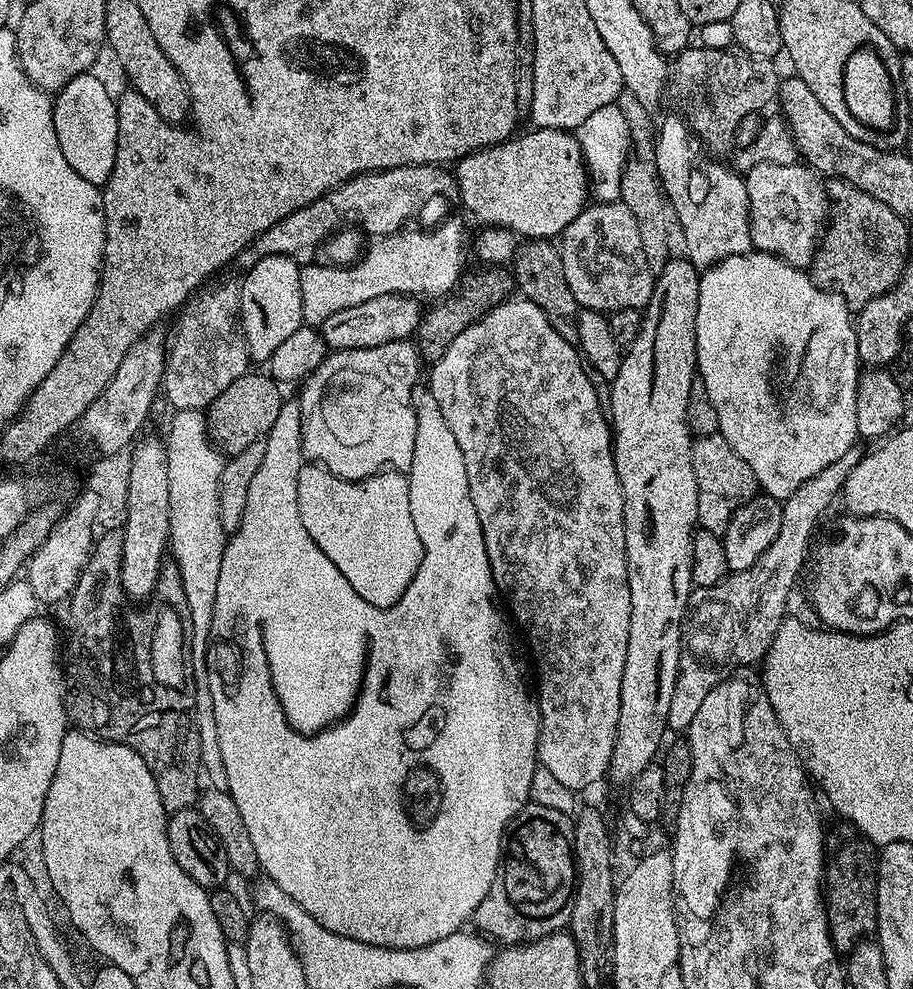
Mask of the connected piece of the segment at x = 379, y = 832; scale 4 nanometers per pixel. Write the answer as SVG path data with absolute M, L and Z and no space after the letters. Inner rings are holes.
M417 386L412 391L412 405L416 411L416 437L414 438L414 462L406 473L409 484L410 513L414 518L415 529L424 547L424 557L417 573L410 578L409 586L401 589L401 596L389 604L375 604L368 600L367 596L361 596L360 592L351 585L350 579L343 575L343 569L339 568L336 561L328 558L322 551L315 539L305 535L302 519L298 512L298 474L301 467L306 463L304 455L304 443L302 442L302 414L300 402L296 398L285 399L284 404L278 410L278 418L266 437L268 449L266 458L262 458L262 466L258 474L254 474L254 482L250 482L250 494L246 494L246 514L242 514L242 522L237 532L227 537L222 554L222 570L218 570L218 594L214 598L214 618L208 635L208 649L206 650L206 670L208 671L207 685L210 690L210 698L214 706L214 726L218 726L218 750L222 754L222 766L226 766L226 782L228 791L238 805L238 814L242 814L242 822L246 830L250 830L250 842L254 842L254 854L258 854L258 862L263 875L268 875L273 885L280 888L306 914L310 914L326 930L334 930L334 934L342 934L342 938L354 938L354 942L362 942L370 946L382 946L383 948L417 948L418 946L430 946L430 942L438 942L438 938L450 938L450 934L461 931L471 921L474 910L486 898L490 886L496 877L496 869L499 868L502 859L502 845L513 818L522 812L525 804L529 803L530 778L534 778L534 770L538 766L538 738L540 737L540 701L537 693L528 685L530 680L530 668L524 665L520 657L520 648L516 645L517 633L511 619L502 611L501 605L495 604L498 600L496 583L490 570L490 558L486 554L486 542L482 538L482 522L478 522L478 510L474 510L474 502L470 499L470 486L466 482L466 462L462 462L462 450L458 450L458 442L454 434L450 434L450 426L442 418L442 410L438 410L438 401L434 399L431 388Z

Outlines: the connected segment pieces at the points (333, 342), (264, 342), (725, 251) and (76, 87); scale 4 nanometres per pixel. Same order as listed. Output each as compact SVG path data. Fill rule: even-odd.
M383 296L372 298L370 302L362 302L362 306L350 306L350 310L338 310L338 314L330 314L326 322L318 325L320 336L324 339L324 345L333 352L342 350L362 350L370 346L382 346L386 342L409 339L420 325L422 315L421 301L415 296Z
M263 256L243 273L240 286L240 326L253 361L266 362L278 350L278 345L290 338L304 324L302 314L301 265L289 256Z
M679 115L676 116L666 117L656 128L654 167L660 178L660 187L668 198L668 207L672 210L679 239L680 236L684 239L684 248L688 251L685 252L687 260L698 270L707 270L721 264L726 258L744 256L753 251L750 238L750 204L746 198L744 176L735 167L728 165L727 168L724 162L705 154L692 129Z
M91 71L70 78L66 86L55 93L52 113L54 114L54 134L58 134L58 146L62 146L62 158L70 162L74 174L82 174L86 182L103 186L114 170L114 154L118 142L118 114L116 100L108 93L108 88L92 76Z

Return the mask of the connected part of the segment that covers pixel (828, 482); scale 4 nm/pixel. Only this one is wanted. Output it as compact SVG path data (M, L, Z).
M853 446L850 450L846 450L846 454L842 454L842 458L838 458L838 462L830 462L830 466L826 466L826 470L822 470L822 474L814 474L814 478L810 478L810 482L802 482L802 486L798 486L798 490L794 490L794 494L790 494L788 500L783 501L784 513L782 514L782 530L778 530L778 538L774 538L774 542L770 544L770 550L766 550L766 554L762 554L758 558L758 562L754 562L754 566L750 566L750 570L742 570L741 572L734 572L725 576L720 584L715 584L709 588L696 588L692 595L688 597L688 611L684 618L684 627L680 633L680 643L682 645L680 650L680 673L676 679L674 686L674 694L670 697L670 714L668 715L668 727L674 733L683 733L690 726L690 722L694 718L694 714L698 714L698 706L702 706L702 701L706 699L706 694L710 694L710 690L714 690L714 686L718 686L718 682L722 682L729 674L739 668L747 668L749 666L756 666L763 661L764 655L768 652L768 647L774 642L774 638L778 634L778 630L782 626L782 622L786 618L784 612L788 608L788 599L792 596L792 587L796 584L796 579L800 576L800 570L805 569L806 559L810 554L810 544L808 542L812 538L812 534L816 530L816 522L820 515L831 506L832 503L837 503L838 497L843 493L844 483L850 474L850 470L854 470L854 466L858 466L860 457L862 455L859 447Z

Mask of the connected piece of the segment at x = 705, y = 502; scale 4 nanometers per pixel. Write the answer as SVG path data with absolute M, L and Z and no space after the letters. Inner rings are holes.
M701 436L692 442L692 465L694 478L698 482L698 524L699 527L717 534L727 528L732 515L745 502L757 495L758 485L754 470L734 454L734 450L724 441L724 437Z

